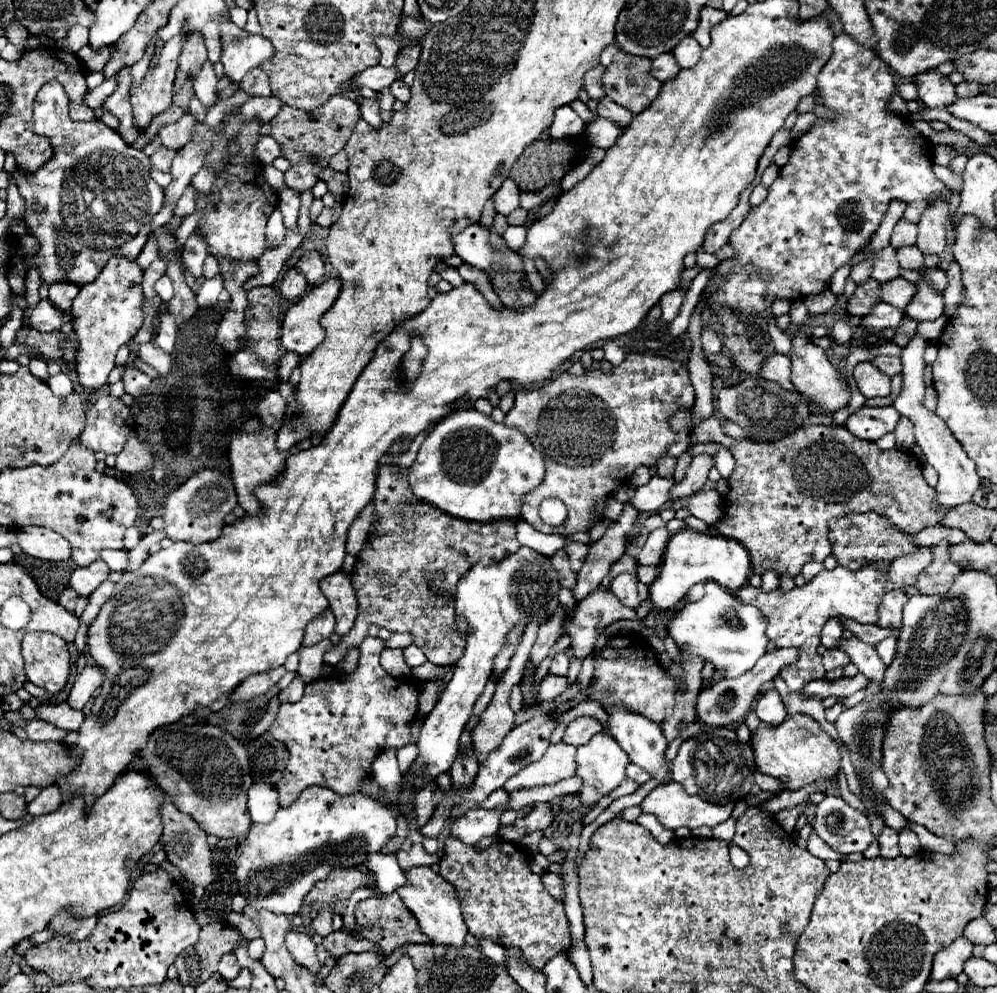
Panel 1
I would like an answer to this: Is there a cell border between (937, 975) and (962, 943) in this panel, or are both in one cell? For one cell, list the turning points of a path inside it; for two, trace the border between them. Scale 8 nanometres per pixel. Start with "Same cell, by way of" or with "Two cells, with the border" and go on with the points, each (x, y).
Same cell, by way of (951, 959)

